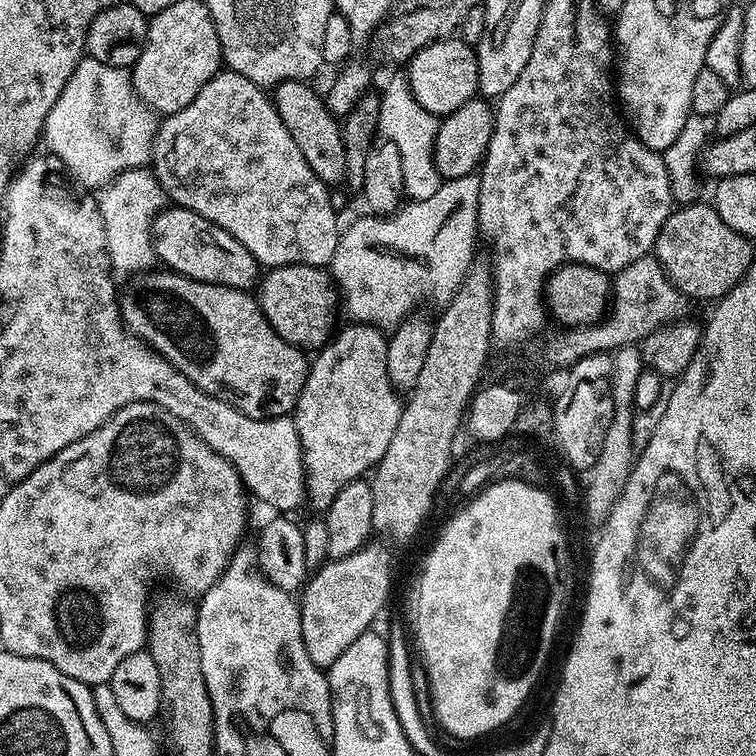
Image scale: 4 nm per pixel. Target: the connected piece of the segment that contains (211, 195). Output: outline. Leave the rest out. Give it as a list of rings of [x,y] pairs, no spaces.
[[[221,70],[216,73],[214,78],[210,78],[210,82],[206,82],[206,86],[202,86],[202,90],[198,90],[198,94],[194,94],[194,102],[190,102],[190,106],[165,115],[159,121],[156,129],[150,167],[155,172],[165,197],[175,207],[194,210],[207,220],[222,226],[222,230],[226,230],[226,234],[234,234],[234,238],[238,238],[238,242],[242,242],[242,246],[246,246],[246,250],[250,250],[265,269],[281,268],[287,264],[305,264],[315,268],[331,265],[334,250],[340,241],[342,228],[341,225],[336,225],[338,212],[332,208],[331,200],[328,197],[329,185],[324,184],[318,178],[318,174],[314,174],[314,170],[310,170],[310,162],[306,162],[306,158],[302,158],[302,150],[298,150],[298,142],[294,142],[290,130],[286,130],[269,93],[265,89],[259,88],[254,82],[250,82],[250,78],[231,70]]]

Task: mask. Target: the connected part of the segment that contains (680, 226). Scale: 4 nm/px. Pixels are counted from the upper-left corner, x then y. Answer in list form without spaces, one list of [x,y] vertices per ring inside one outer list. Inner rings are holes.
[[[697,202],[677,207],[669,214],[662,230],[658,230],[654,255],[670,282],[689,301],[718,302],[753,264],[752,248],[753,241],[730,230],[711,203]]]

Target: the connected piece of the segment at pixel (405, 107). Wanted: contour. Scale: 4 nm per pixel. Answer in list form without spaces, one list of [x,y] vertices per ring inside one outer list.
[[[403,75],[394,77],[385,86],[380,96],[378,132],[383,139],[394,142],[394,146],[398,146],[398,154],[402,154],[404,192],[409,201],[430,198],[441,186],[442,178],[434,166],[434,142],[439,128],[440,120],[422,107]]]

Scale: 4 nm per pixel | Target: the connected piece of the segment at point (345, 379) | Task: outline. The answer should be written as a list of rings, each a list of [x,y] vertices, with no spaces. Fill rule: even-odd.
[[[352,322],[347,326],[349,328],[341,327],[311,357],[308,377],[294,413],[304,455],[306,500],[320,514],[327,512],[330,502],[338,498],[338,490],[342,490],[342,486],[361,479],[375,469],[382,454],[386,454],[386,446],[390,446],[390,438],[394,438],[394,430],[398,430],[398,422],[404,413],[401,393],[390,382],[390,374],[386,370],[388,336],[372,324]]]

